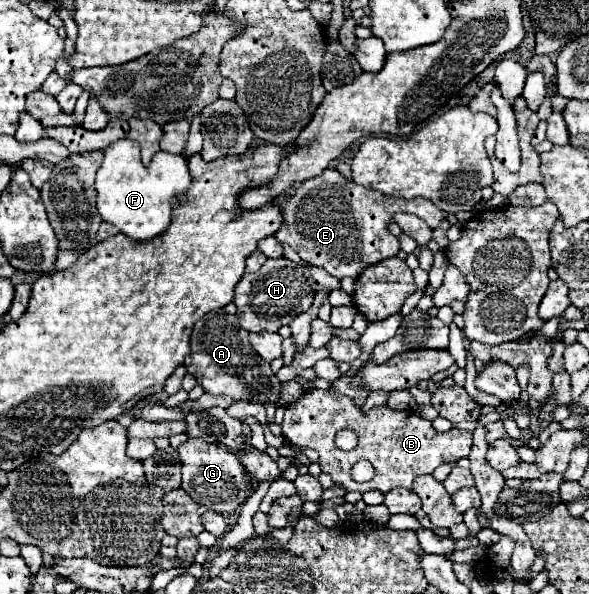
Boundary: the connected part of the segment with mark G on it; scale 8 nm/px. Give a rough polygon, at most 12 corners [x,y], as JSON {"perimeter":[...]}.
{"perimeter":[[188,438],[178,448],[182,488],[234,514],[254,474],[234,452]]}

